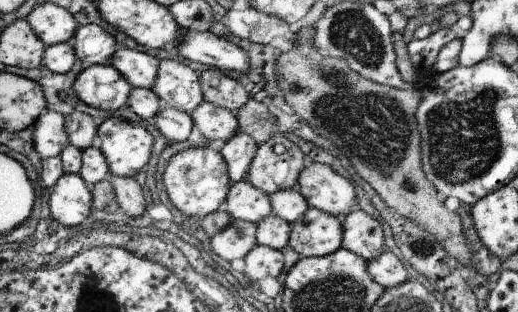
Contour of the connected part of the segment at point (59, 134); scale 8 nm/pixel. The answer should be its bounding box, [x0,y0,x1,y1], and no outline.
[30,110,69,160]

